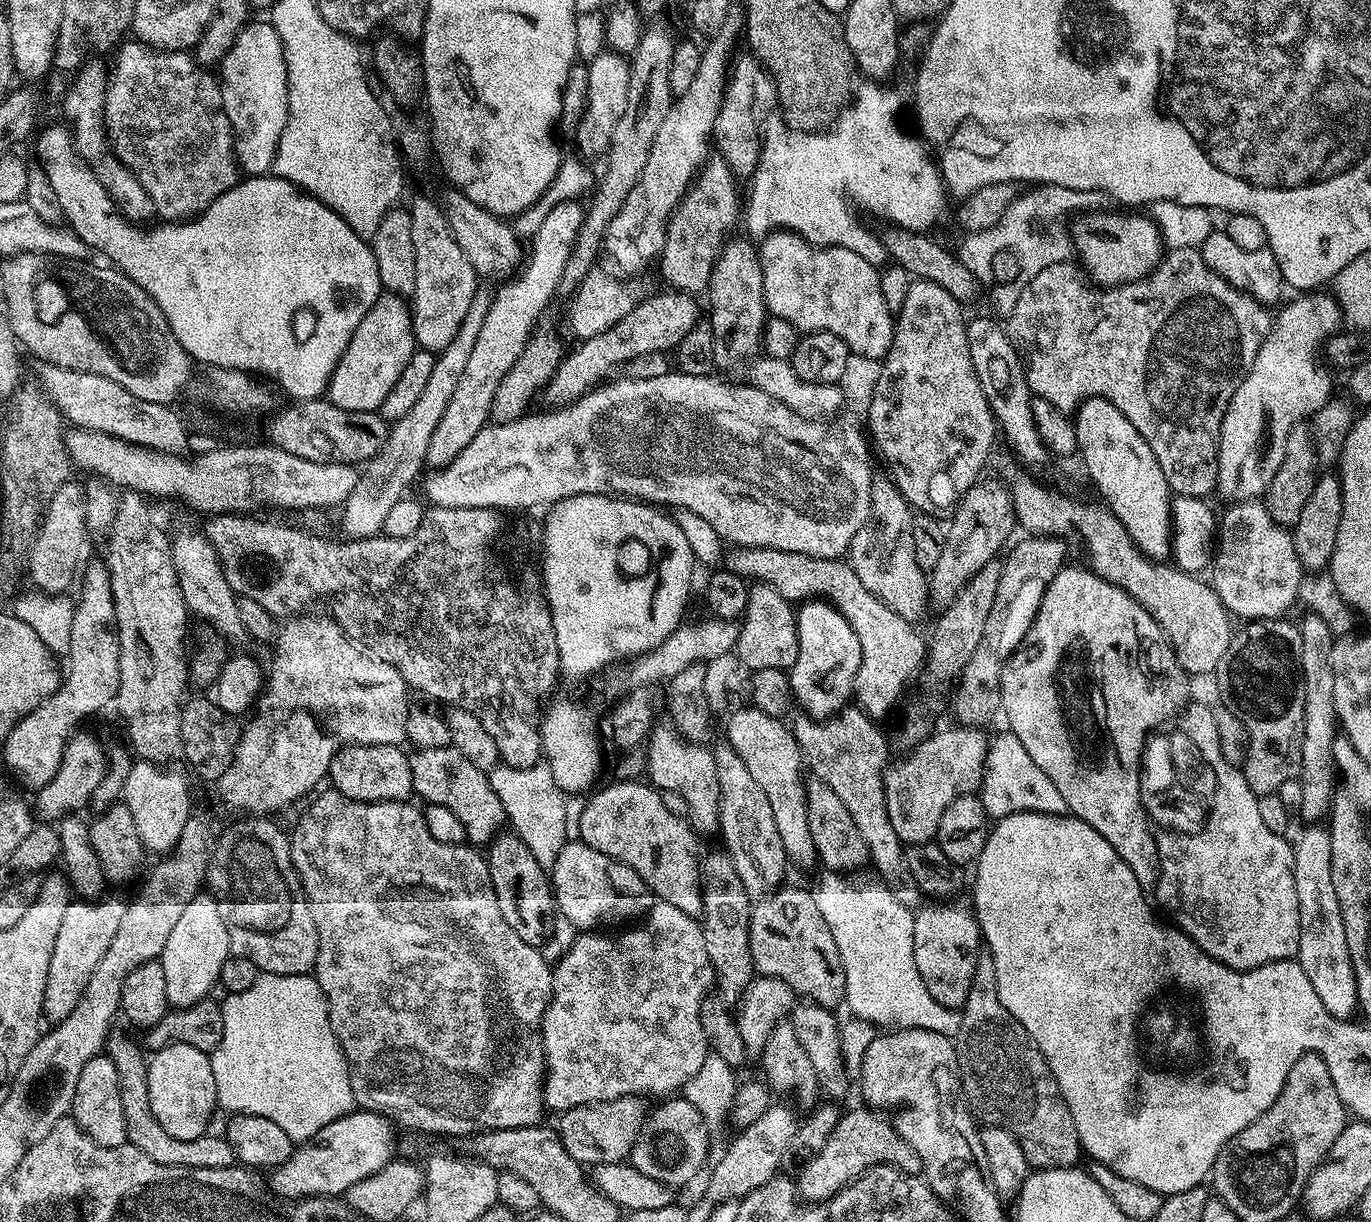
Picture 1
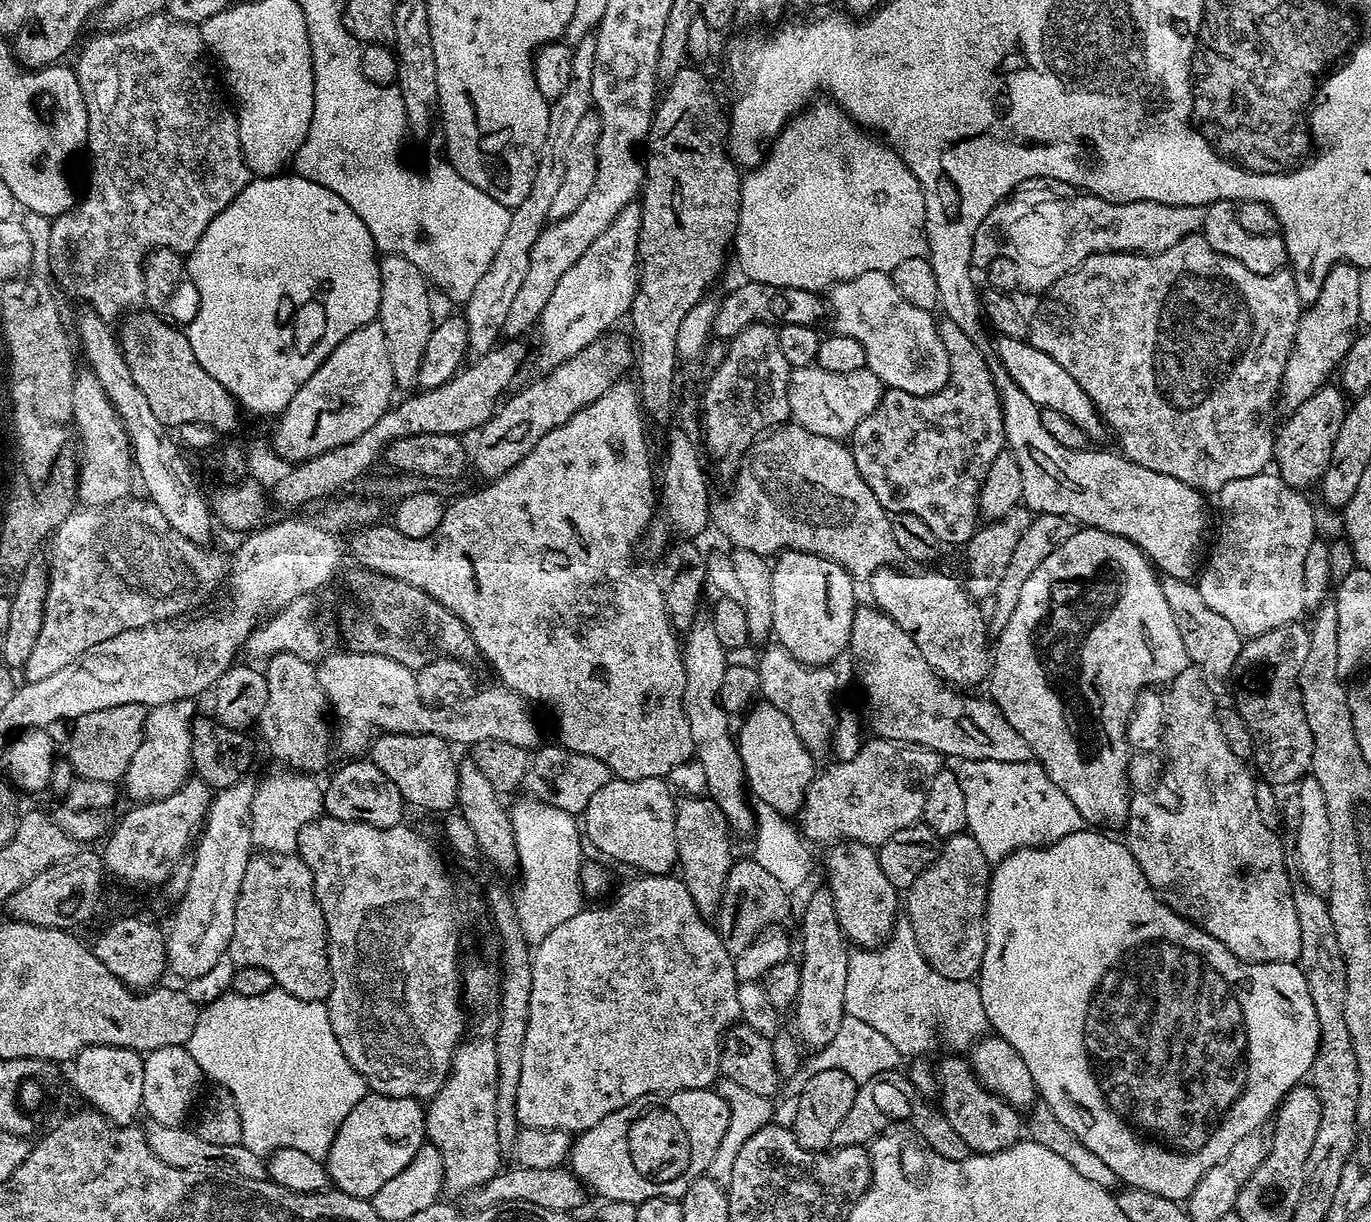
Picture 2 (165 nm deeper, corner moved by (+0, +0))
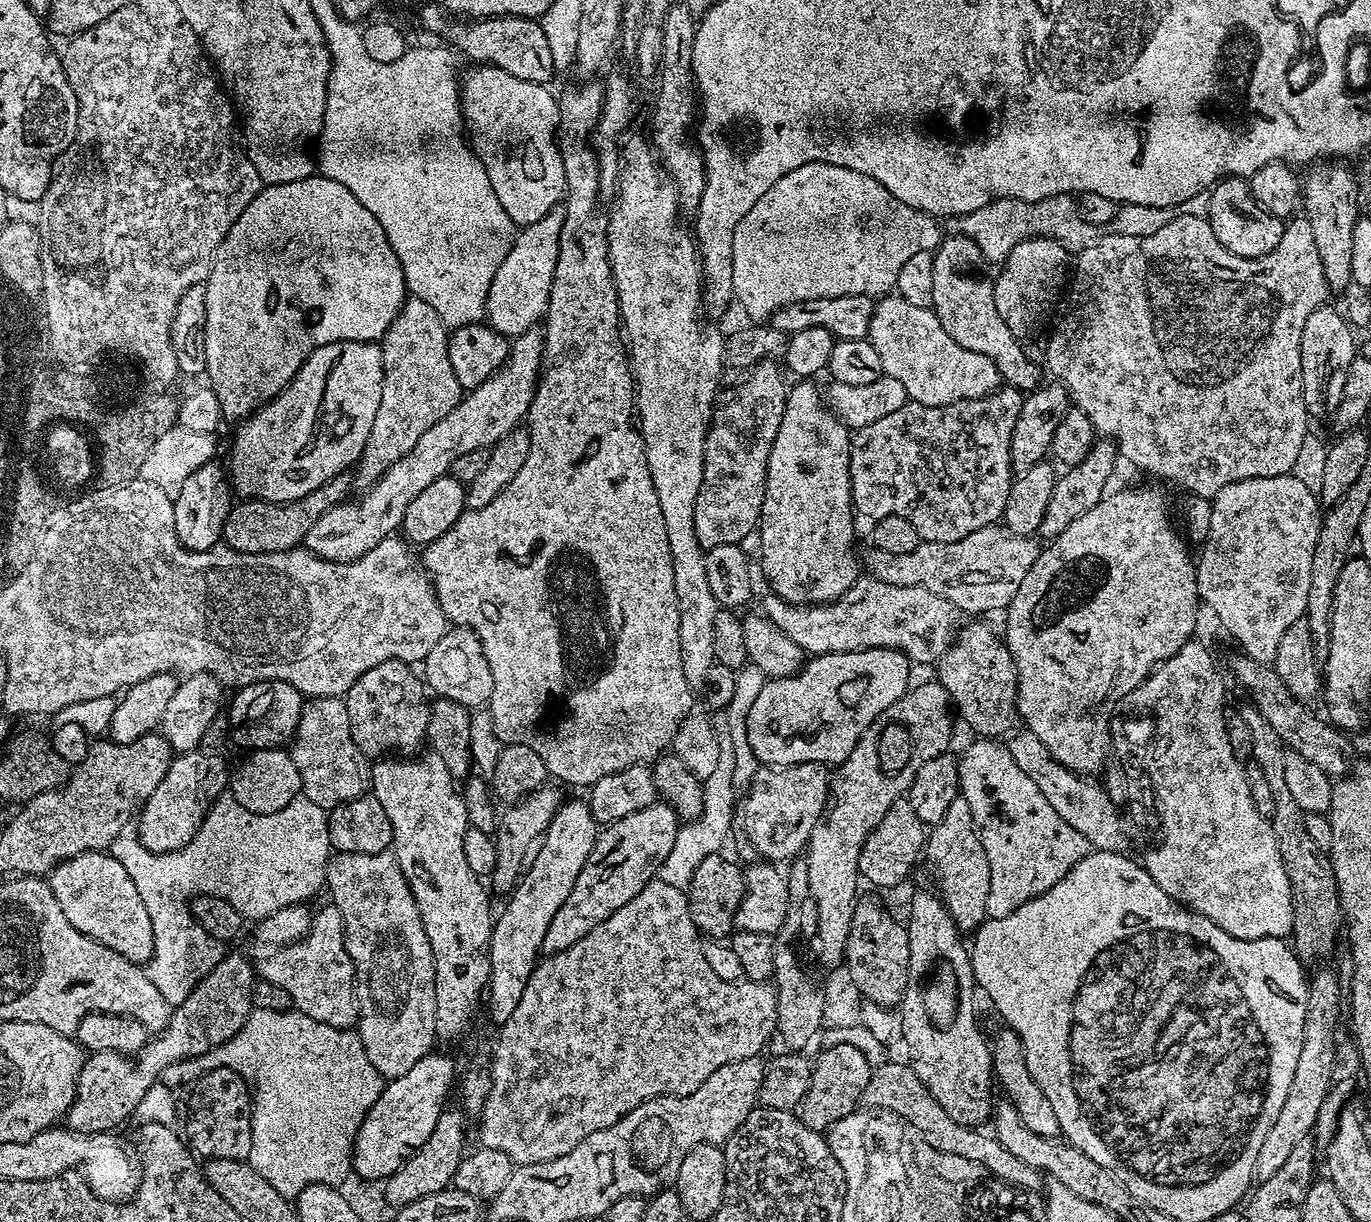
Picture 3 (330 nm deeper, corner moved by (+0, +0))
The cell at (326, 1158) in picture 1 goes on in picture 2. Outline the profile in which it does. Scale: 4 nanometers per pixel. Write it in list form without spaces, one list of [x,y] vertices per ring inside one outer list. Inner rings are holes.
[[[369,1091],[346,1115],[329,1148],[326,1167],[329,1181],[339,1191],[368,1200],[398,1170],[406,1170],[426,1143],[424,1134],[425,1105],[414,1096],[394,1098]]]

